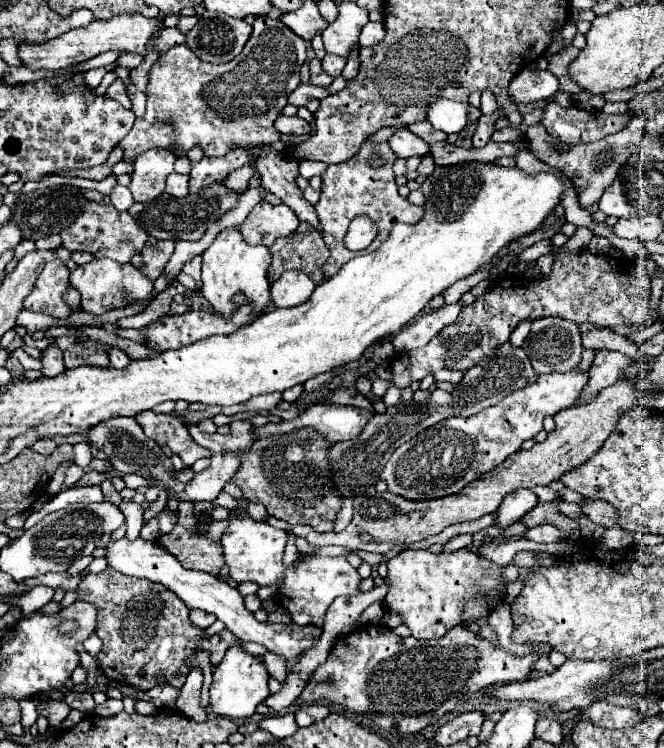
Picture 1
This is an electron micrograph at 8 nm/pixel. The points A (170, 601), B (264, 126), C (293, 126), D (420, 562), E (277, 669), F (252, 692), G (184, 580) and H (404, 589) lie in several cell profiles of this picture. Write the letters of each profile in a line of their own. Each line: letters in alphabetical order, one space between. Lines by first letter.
A
B
C
D H
E
F
G

